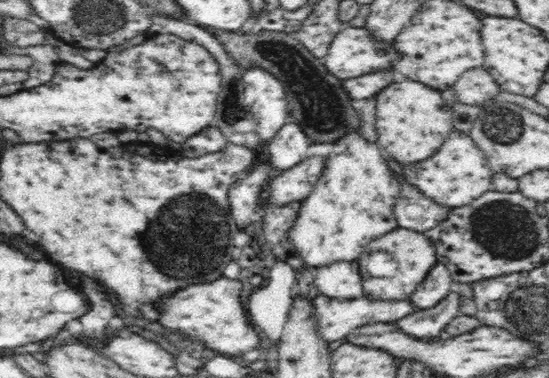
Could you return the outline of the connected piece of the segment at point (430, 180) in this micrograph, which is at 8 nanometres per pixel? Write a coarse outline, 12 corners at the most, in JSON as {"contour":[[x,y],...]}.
{"contour":[[452,132],[432,158],[402,168],[448,208],[492,190],[472,138]]}

